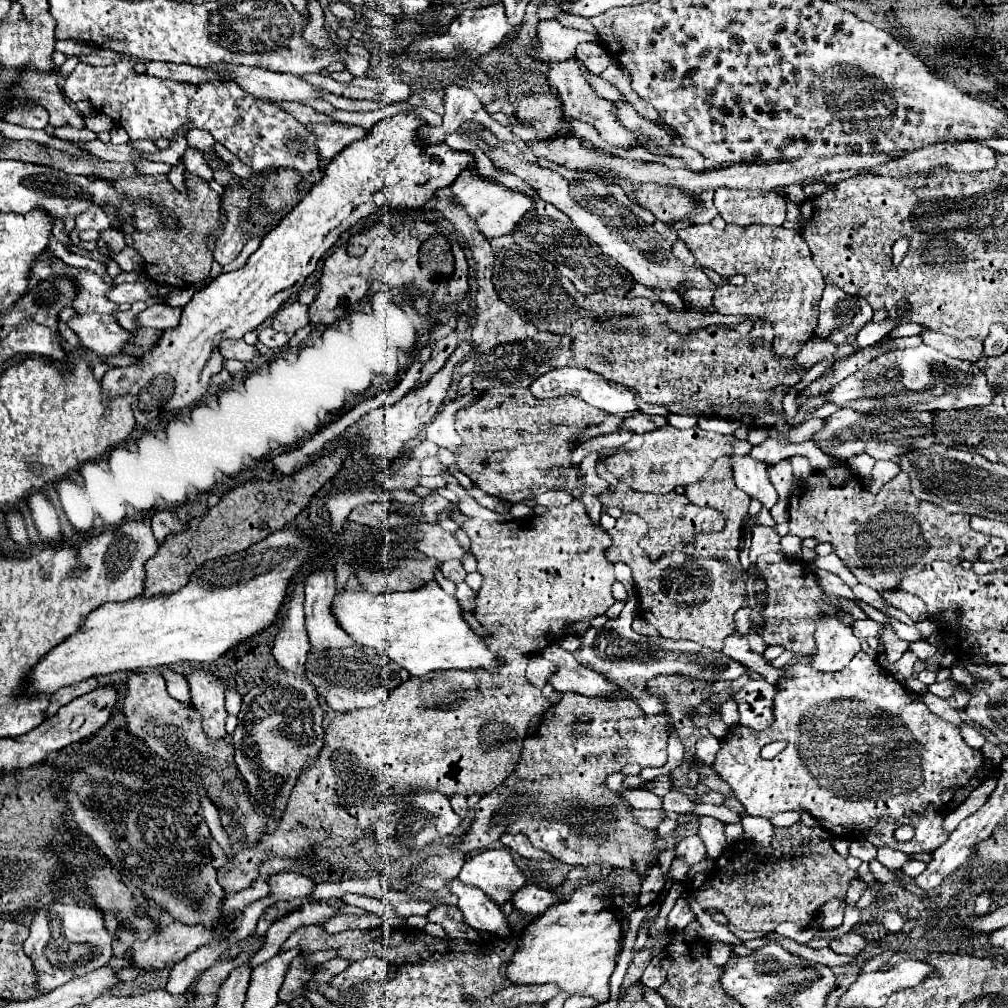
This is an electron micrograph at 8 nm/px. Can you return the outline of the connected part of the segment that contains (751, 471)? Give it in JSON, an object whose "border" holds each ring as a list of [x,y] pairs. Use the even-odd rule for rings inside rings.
{"border":[[[729,456],[733,462],[735,484],[739,490],[759,500],[763,508],[771,510],[777,504],[777,492],[769,480],[767,468],[763,462],[753,460],[751,456]]]}

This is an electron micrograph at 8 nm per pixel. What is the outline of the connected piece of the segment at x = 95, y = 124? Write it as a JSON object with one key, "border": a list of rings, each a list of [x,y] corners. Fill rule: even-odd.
{"border":[[[93,111],[86,116],[85,124],[87,129],[97,134],[100,132],[109,132],[114,126],[114,122],[109,116],[98,111]]]}

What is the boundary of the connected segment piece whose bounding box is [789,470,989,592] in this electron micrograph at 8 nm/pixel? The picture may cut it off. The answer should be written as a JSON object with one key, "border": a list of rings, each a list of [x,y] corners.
{"border":[[[815,470],[807,480],[795,486],[789,504],[789,532],[801,538],[817,538],[819,542],[829,542],[835,548],[835,554],[843,560],[843,564],[855,574],[855,578],[877,592],[899,590],[901,580],[909,576],[911,564],[927,564],[933,560],[947,560],[949,564],[971,560],[973,563],[979,560],[975,554],[989,542],[987,534],[975,532],[969,526],[969,514],[949,514],[937,504],[917,500],[911,494],[909,476],[905,472],[885,484],[877,494],[873,494],[861,484],[855,474],[851,474],[843,486],[833,486],[821,470]]]}

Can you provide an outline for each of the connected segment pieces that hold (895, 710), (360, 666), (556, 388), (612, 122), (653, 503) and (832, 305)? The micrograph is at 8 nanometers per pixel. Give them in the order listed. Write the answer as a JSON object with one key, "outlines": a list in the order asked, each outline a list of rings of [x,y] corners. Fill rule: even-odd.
{"outlines":[[[[859,652],[841,672],[831,672],[831,674],[821,674],[821,672],[815,672],[809,664],[803,664],[803,662],[797,662],[797,664],[789,664],[785,666],[785,670],[789,672],[787,678],[779,680],[779,690],[777,690],[777,696],[775,696],[775,722],[769,730],[763,730],[763,732],[755,732],[755,730],[749,730],[745,726],[733,726],[729,730],[729,734],[721,740],[721,750],[717,754],[717,760],[715,760],[715,772],[731,786],[733,794],[737,796],[737,800],[745,806],[747,814],[751,816],[761,816],[761,818],[771,818],[779,812],[785,812],[785,810],[799,810],[799,808],[805,808],[825,830],[829,830],[833,836],[843,836],[852,840],[866,839],[873,846],[877,848],[883,848],[883,846],[889,846],[893,850],[899,850],[903,854],[919,854],[919,852],[933,852],[937,850],[941,844],[947,842],[949,834],[943,830],[942,822],[944,816],[940,814],[943,812],[949,802],[953,800],[953,794],[967,786],[973,778],[979,778],[979,772],[987,772],[987,776],[981,778],[981,782],[985,782],[985,778],[993,778],[995,774],[999,774],[999,768],[995,766],[989,766],[985,754],[977,748],[971,748],[965,744],[965,740],[961,738],[961,732],[959,732],[959,726],[935,716],[927,706],[925,702],[921,700],[921,694],[915,694],[911,690],[907,690],[905,686],[901,686],[895,676],[887,670],[883,670],[883,666],[871,658],[869,654],[865,652]],[[773,740],[787,740],[787,748],[775,756],[773,760],[763,760],[761,758],[761,748],[765,744],[771,744]],[[908,825],[915,831],[915,835],[911,842],[897,842],[895,840],[895,832],[900,826]]],[[[341,648],[341,650],[309,654],[305,676],[315,684],[317,692],[325,698],[325,702],[333,710],[347,712],[353,708],[373,706],[385,700],[385,696],[389,696],[389,692],[401,684],[401,676],[399,676],[401,670],[403,668],[391,662],[389,658],[367,656],[357,648]],[[385,668],[387,668],[387,674],[385,674]],[[385,682],[387,682],[387,692],[385,692]]],[[[565,366],[561,370],[551,370],[547,374],[543,374],[541,378],[537,378],[533,384],[531,384],[531,394],[535,398],[555,398],[555,396],[563,396],[563,394],[573,394],[577,398],[581,398],[583,402],[599,408],[599,410],[605,410],[607,414],[615,414],[615,416],[629,416],[633,412],[639,410],[639,404],[635,400],[635,394],[625,388],[623,384],[617,384],[617,382],[611,382],[587,368],[575,368],[575,366]]],[[[573,58],[573,60],[565,60],[565,62],[559,62],[559,64],[549,64],[549,80],[555,82],[555,86],[559,88],[559,94],[563,98],[563,110],[567,116],[573,116],[577,120],[583,120],[583,122],[589,122],[593,124],[601,138],[607,140],[609,144],[613,146],[621,146],[621,148],[627,148],[631,144],[631,136],[633,132],[621,128],[617,124],[617,116],[613,116],[613,108],[609,108],[609,104],[601,104],[599,100],[593,100],[593,92],[589,92],[589,84],[585,84],[585,80],[581,80],[581,68],[583,68],[583,62]]],[[[641,494],[641,518],[649,524],[649,536],[643,542],[657,542],[653,550],[645,550],[651,560],[657,560],[667,548],[685,550],[683,540],[693,540],[697,532],[721,532],[725,528],[725,518],[715,508],[699,508],[689,504],[681,494]]],[[[831,282],[825,286],[823,298],[819,302],[819,310],[821,310],[821,316],[819,316],[815,336],[829,340],[831,344],[843,344],[849,334],[857,334],[873,318],[873,310],[865,298],[855,298]]]]}

